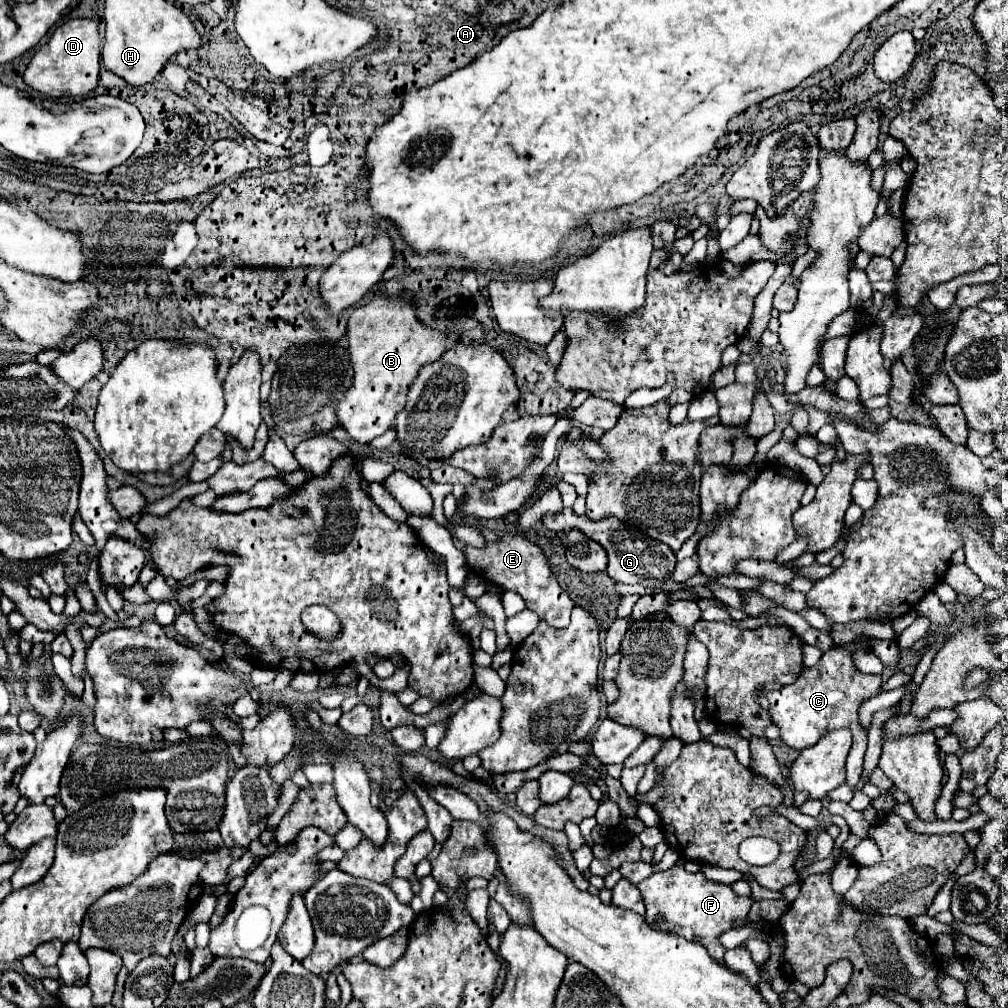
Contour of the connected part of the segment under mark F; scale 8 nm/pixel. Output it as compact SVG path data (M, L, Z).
M679 859L677 865L673 865L671 869L657 871L651 877L647 877L641 885L637 885L647 909L645 921L649 923L649 927L657 931L665 931L701 943L713 959L723 963L725 949L719 943L719 935L723 931L729 931L735 921L745 921L753 901L749 897L733 893L729 885L709 881L701 871L699 873L685 871L683 865L685 861Z

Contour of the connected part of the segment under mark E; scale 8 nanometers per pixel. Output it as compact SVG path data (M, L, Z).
M503 531L503 533L499 533L499 541L487 541L487 545L483 549L465 545L463 553L465 553L465 561L473 573L481 575L485 581L489 581L493 585L499 585L505 591L519 593L523 597L527 609L535 611L539 615L539 619L547 621L551 627L559 627L559 629L567 627L569 615L571 615L571 609L575 607L575 603L557 583L541 547L537 543L533 543L529 537L525 537L519 531Z

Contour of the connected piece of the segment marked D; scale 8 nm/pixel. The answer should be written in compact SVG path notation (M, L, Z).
M67 19L59 25L51 39L33 55L27 65L23 79L25 83L49 97L65 97L65 95L87 95L97 89L101 71L101 37L97 31L97 21L93 19Z

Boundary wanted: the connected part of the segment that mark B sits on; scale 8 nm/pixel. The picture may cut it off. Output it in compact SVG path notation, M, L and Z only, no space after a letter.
M405 291L405 297L375 297L367 305L355 307L347 323L347 337L353 383L337 405L337 417L339 425L359 445L369 445L375 437L393 429L397 411L405 407L409 385L419 369L445 353L447 333L437 333L435 329L425 327L415 317L415 305Z

